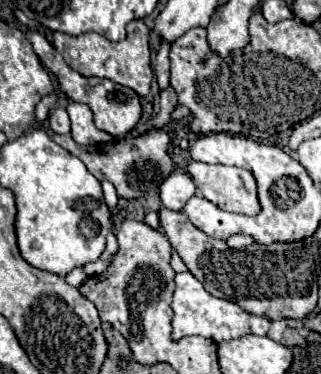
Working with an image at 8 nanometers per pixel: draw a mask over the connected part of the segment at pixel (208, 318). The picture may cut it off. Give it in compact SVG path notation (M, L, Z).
M178 273L174 277L174 281L176 281L176 291L174 291L174 301L172 301L172 309L174 309L172 339L174 341L178 341L186 335L202 335L202 337L214 339L216 343L222 343L222 341L238 339L238 337L244 337L250 333L254 333L254 335L266 335L268 333L270 323L272 323L268 317L252 315L252 313L244 311L234 301L212 297L194 275Z

